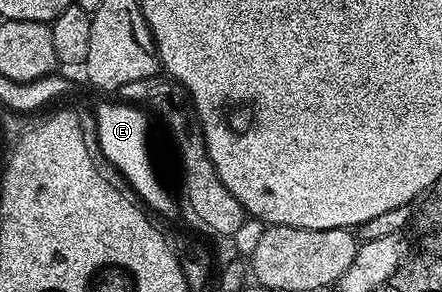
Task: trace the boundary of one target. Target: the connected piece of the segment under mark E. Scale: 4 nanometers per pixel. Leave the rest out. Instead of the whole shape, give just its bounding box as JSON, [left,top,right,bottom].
[96,100,180,218]

